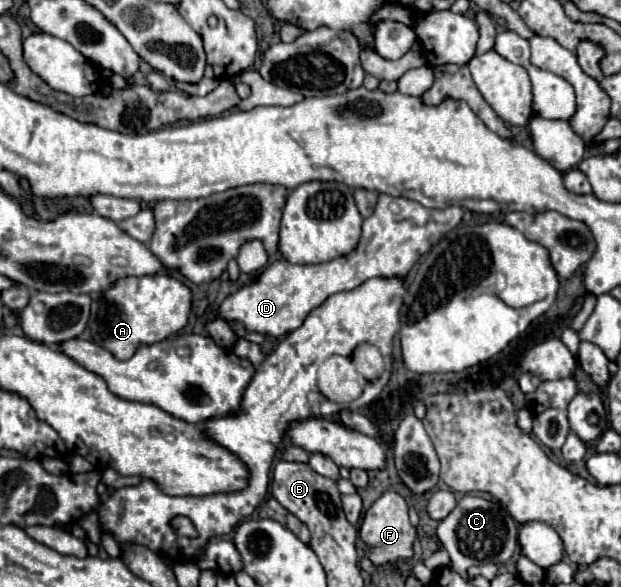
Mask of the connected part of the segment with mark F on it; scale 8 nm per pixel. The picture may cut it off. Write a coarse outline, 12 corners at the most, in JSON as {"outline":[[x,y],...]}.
{"outline":[[394,491],[380,495],[360,529],[374,565],[412,557],[416,527]]}

